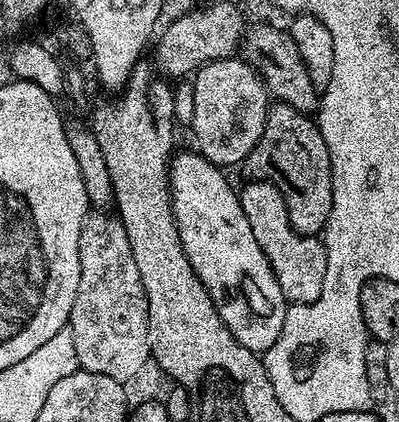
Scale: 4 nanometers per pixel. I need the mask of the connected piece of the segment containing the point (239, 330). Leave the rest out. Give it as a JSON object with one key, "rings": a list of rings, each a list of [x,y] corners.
{"rings":[[[198,152],[191,153],[177,153],[168,167],[172,211],[186,260],[190,260],[190,268],[194,268],[210,300],[214,300],[214,308],[218,308],[218,316],[222,316],[226,328],[230,328],[234,340],[238,340],[242,348],[250,348],[255,354],[263,355],[264,351],[280,339],[289,303],[284,301],[282,288],[278,288],[278,280],[266,260],[266,252],[262,252],[262,248],[258,248],[258,240],[254,240],[250,220],[242,208],[239,193],[235,189],[232,191],[232,186],[224,175],[227,173]]]}

